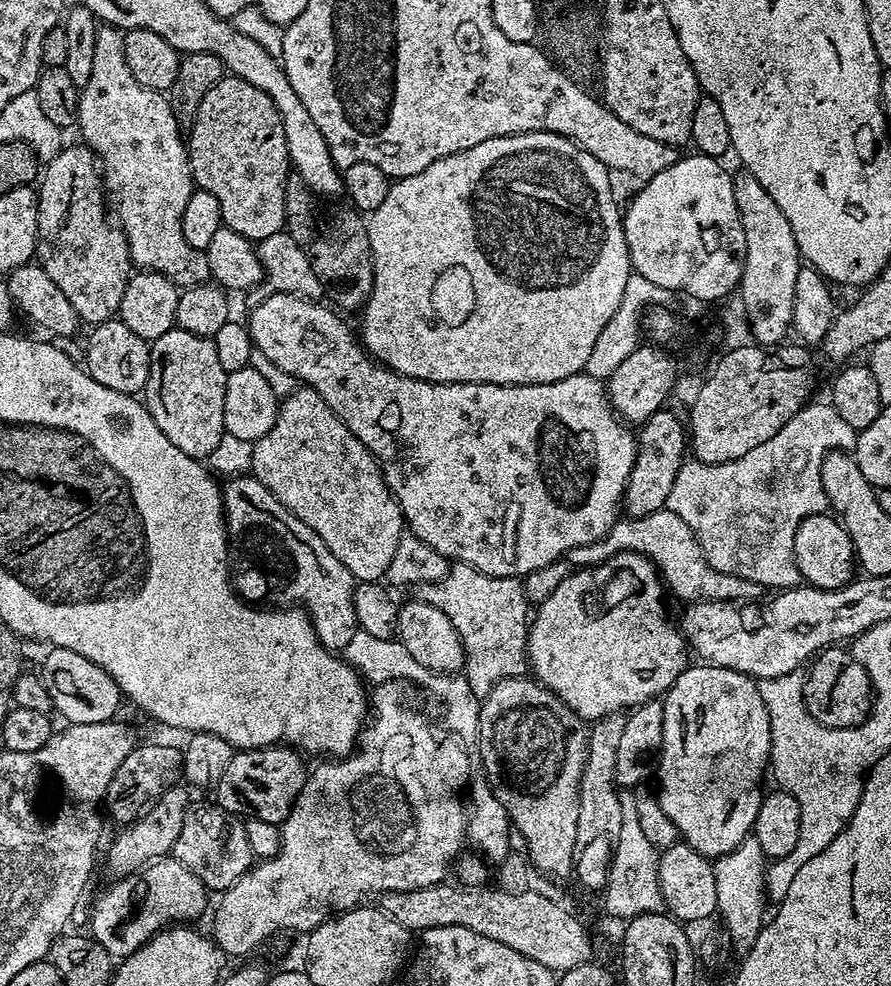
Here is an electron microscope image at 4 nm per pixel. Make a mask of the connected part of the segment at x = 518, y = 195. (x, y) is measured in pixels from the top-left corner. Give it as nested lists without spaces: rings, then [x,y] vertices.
[[[523,132],[513,136],[486,138],[486,142],[478,142],[478,146],[470,146],[470,150],[462,150],[458,154],[438,158],[438,162],[430,162],[430,166],[426,166],[426,170],[422,170],[418,174],[399,177],[389,187],[382,206],[378,206],[378,210],[371,212],[366,220],[370,234],[370,246],[372,247],[374,290],[370,294],[368,303],[362,309],[364,317],[360,320],[360,328],[358,327],[358,335],[364,347],[377,362],[385,364],[388,368],[393,368],[398,374],[439,384],[549,384],[583,373],[586,358],[590,358],[590,350],[594,350],[594,342],[598,342],[598,334],[602,334],[606,322],[610,322],[610,318],[614,318],[614,310],[618,310],[618,306],[622,302],[622,294],[626,294],[626,282],[634,275],[626,246],[622,208],[621,205],[616,205],[616,192],[612,189],[611,178],[613,179],[610,170],[602,162],[598,162],[598,158],[594,158],[594,154],[582,150],[575,140],[553,132]]]

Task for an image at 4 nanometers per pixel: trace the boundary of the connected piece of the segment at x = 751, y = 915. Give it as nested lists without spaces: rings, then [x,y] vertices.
[[[755,834],[747,836],[737,848],[730,850],[730,854],[715,861],[714,880],[718,886],[716,911],[718,920],[724,923],[723,931],[737,949],[746,950],[766,923],[766,857]]]

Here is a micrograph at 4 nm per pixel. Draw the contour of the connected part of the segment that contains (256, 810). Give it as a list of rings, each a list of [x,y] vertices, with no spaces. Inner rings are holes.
[[[287,746],[237,751],[215,786],[215,803],[233,816],[283,825],[308,779],[309,769],[304,768],[303,759],[299,751]]]

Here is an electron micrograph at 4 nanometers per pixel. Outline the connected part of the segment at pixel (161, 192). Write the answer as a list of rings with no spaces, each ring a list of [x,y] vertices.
[[[97,27],[94,38],[94,74],[90,74],[90,82],[86,82],[86,86],[80,89],[79,128],[80,136],[84,139],[81,141],[98,158],[107,195],[116,199],[115,219],[128,239],[133,265],[140,270],[162,272],[181,289],[205,283],[210,276],[207,255],[201,249],[190,246],[182,234],[182,214],[194,191],[188,145],[182,135],[182,126],[174,118],[174,110],[167,95],[142,86],[142,82],[130,74],[130,66],[126,66],[126,46],[121,29]]]

